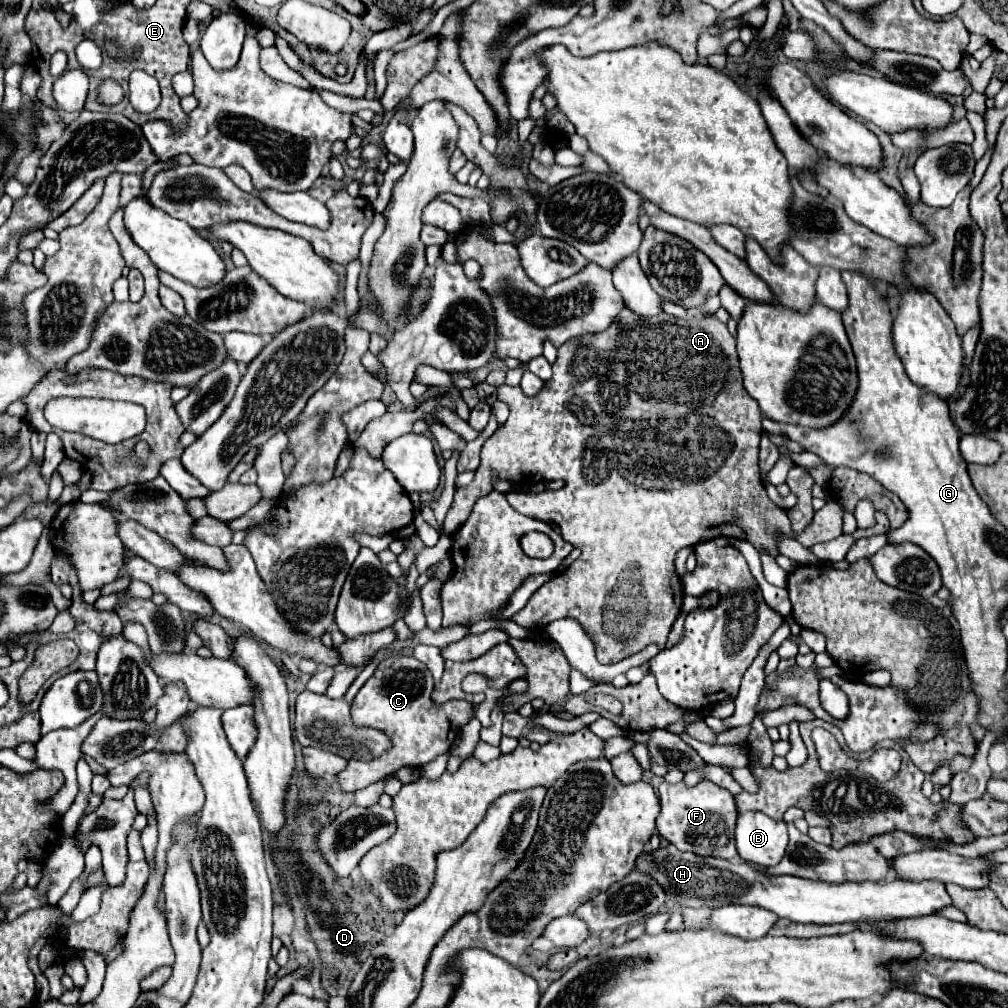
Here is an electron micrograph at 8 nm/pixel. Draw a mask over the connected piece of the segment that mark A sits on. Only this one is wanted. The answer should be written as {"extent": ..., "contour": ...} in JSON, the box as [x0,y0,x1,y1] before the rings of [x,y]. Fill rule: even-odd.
{"extent":[444,307,794,663],"contour":[[[624,307],[616,319],[616,339],[614,339],[614,335],[606,335],[606,331],[604,331],[604,333],[598,333],[596,337],[568,341],[558,349],[558,359],[554,361],[552,371],[554,371],[552,379],[546,381],[542,391],[534,397],[524,395],[520,387],[510,387],[510,385],[498,387],[498,399],[502,399],[510,405],[510,417],[482,445],[480,467],[476,469],[474,481],[468,487],[454,493],[452,507],[444,519],[444,532],[446,535],[451,535],[464,523],[464,519],[470,515],[470,509],[474,507],[474,501],[478,501],[478,497],[484,497],[494,491],[494,479],[506,479],[516,485],[564,479],[566,485],[562,487],[562,491],[564,491],[566,513],[562,513],[562,521],[558,521],[558,527],[562,531],[562,537],[566,541],[570,541],[576,549],[580,549],[582,553],[576,559],[576,565],[570,565],[570,569],[566,569],[564,573],[558,573],[550,581],[546,581],[532,595],[528,605],[524,609],[520,609],[516,615],[554,615],[552,619],[560,619],[560,617],[576,619],[582,625],[582,629],[588,633],[588,637],[592,639],[596,657],[600,659],[600,663],[618,663],[618,661],[642,651],[646,645],[642,645],[640,641],[652,641],[660,649],[664,649],[672,623],[676,621],[676,617],[680,613],[682,595],[684,595],[680,577],[674,571],[674,555],[678,549],[696,545],[698,541],[708,541],[708,539],[724,535],[724,537],[748,539],[756,549],[764,547],[772,555],[778,555],[776,541],[774,541],[776,531],[782,531],[782,533],[794,537],[786,511],[770,501],[770,497],[766,495],[764,485],[762,485],[762,475],[758,469],[762,411],[758,409],[758,403],[746,393],[746,389],[742,385],[742,371],[738,369],[738,355],[736,355],[736,339],[726,329],[726,323],[720,323],[716,317],[704,317],[704,319],[686,317],[686,319],[676,321],[676,317],[672,317],[672,315],[656,315],[656,317],[642,319],[640,315],[630,313],[630,309]]]}

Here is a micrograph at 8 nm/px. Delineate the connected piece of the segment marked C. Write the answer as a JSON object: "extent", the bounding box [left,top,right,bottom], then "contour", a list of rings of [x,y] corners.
{"extent":[336,657,472,791],"contour":[[[390,657],[390,659],[382,661],[378,665],[378,669],[374,671],[374,675],[362,685],[362,689],[354,697],[354,701],[352,701],[352,721],[356,725],[372,725],[374,729],[386,733],[386,737],[390,737],[392,747],[386,753],[382,753],[382,757],[374,757],[374,761],[350,759],[346,769],[342,773],[338,773],[338,777],[336,777],[340,791],[364,789],[364,787],[380,781],[382,777],[400,771],[402,767],[424,767],[426,763],[434,761],[438,755],[448,753],[448,749],[454,741],[452,735],[456,735],[458,729],[462,725],[466,725],[470,719],[472,719],[472,703],[468,703],[468,701],[446,701],[442,705],[432,703],[432,673],[418,659]]]}

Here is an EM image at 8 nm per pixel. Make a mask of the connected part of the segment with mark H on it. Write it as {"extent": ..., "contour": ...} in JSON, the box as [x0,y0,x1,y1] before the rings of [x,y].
{"extent":[636,845,952,923],"contour":[[[674,845],[666,849],[642,853],[636,869],[646,873],[666,889],[670,897],[682,897],[688,907],[722,907],[722,905],[754,905],[774,911],[794,923],[856,923],[876,919],[906,919],[932,915],[936,909],[952,905],[942,881],[898,881],[886,879],[880,883],[840,883],[830,885],[822,881],[798,879],[794,875],[766,877],[764,869],[754,869],[746,861],[726,861],[718,857],[698,857],[696,853],[682,853]]]}

